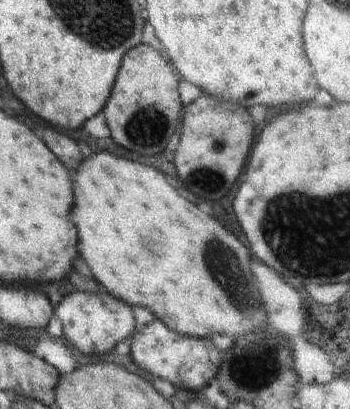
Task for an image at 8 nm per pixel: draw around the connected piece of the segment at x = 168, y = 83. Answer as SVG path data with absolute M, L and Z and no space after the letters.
M138 45L126 51L112 95L104 105L112 139L140 155L156 155L164 151L180 123L182 103L178 97L178 83L180 75L174 73L174 67L164 61L156 49Z

